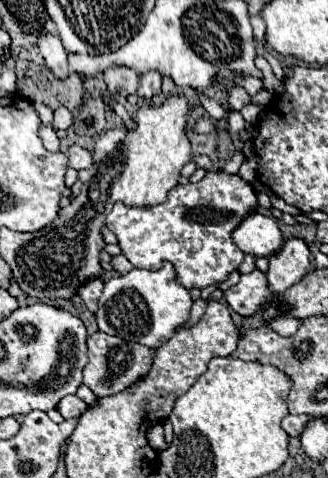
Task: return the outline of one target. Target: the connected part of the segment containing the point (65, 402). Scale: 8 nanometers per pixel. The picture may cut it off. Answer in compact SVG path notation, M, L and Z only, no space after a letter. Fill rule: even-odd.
M75 394L61 398L61 402L57 404L57 410L63 414L63 418L75 418L75 416L79 416L85 408L87 408L87 404L85 404L81 398L77 398Z

